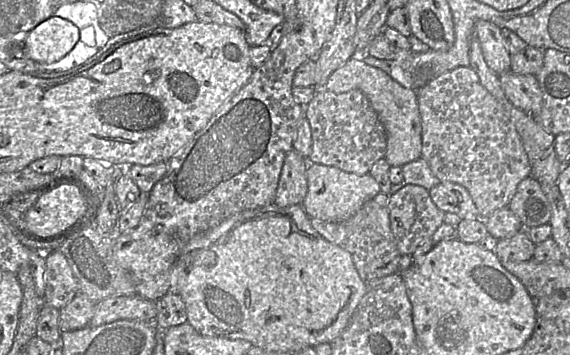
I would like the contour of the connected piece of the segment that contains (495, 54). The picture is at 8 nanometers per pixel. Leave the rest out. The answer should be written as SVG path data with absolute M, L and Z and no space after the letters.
M478 20L474 27L487 65L498 75L510 68L511 54L508 51L505 32L492 22Z

